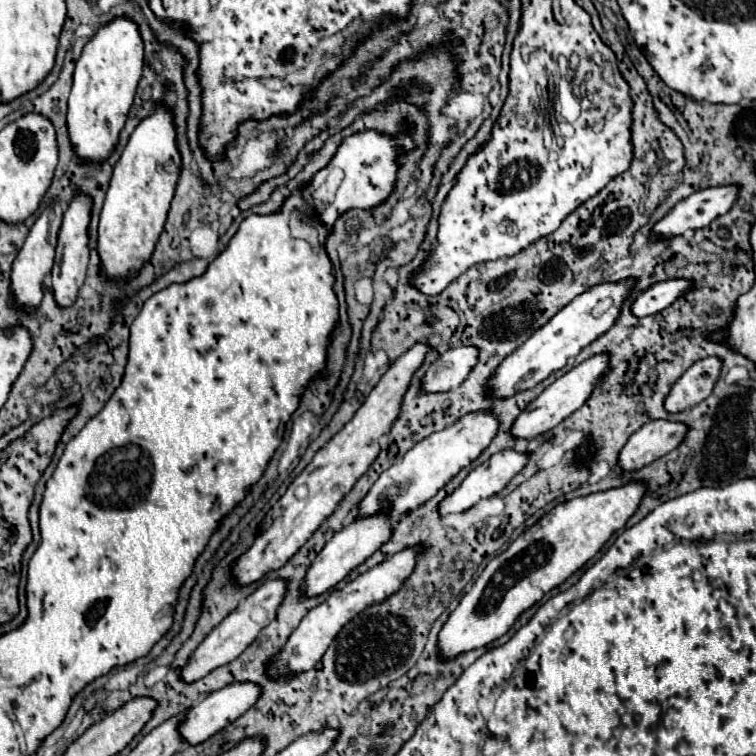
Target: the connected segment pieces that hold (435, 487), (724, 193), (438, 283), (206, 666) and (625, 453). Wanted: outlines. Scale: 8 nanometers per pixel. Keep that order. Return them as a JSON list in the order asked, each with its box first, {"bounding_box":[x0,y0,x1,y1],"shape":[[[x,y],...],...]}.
[{"bounding_box":[359,412,499,516],"shape":[[[469,412],[459,418],[455,424],[423,438],[417,446],[413,446],[401,462],[385,470],[379,480],[373,484],[369,494],[363,498],[359,516],[369,516],[379,512],[381,508],[389,508],[391,516],[399,516],[405,510],[415,510],[429,498],[433,498],[451,478],[455,478],[465,466],[479,458],[479,454],[491,444],[499,430],[499,420],[493,412]]]},{"bounding_box":[651,184,741,238],"shape":[[[727,184],[695,192],[693,196],[681,200],[663,220],[653,226],[651,238],[673,238],[689,228],[705,228],[717,216],[729,212],[739,196],[739,190],[741,186]]]},{"bounding_box":[413,112,633,296],"shape":[[[619,112],[619,116],[621,120],[607,124],[599,132],[595,132],[589,124],[575,124],[575,136],[567,138],[565,146],[555,148],[555,156],[551,158],[549,150],[543,144],[543,134],[533,134],[531,128],[513,128],[509,122],[511,118],[501,114],[487,146],[473,154],[467,166],[457,176],[457,184],[453,186],[441,208],[437,246],[429,254],[421,272],[415,276],[413,284],[423,294],[435,296],[443,292],[455,278],[459,278],[473,264],[515,256],[535,240],[553,234],[577,206],[593,198],[601,188],[605,188],[605,184],[611,178],[619,176],[629,168],[633,158],[631,114]]]},{"bounding_box":[181,580,287,682],"shape":[[[267,580],[263,582],[253,594],[249,594],[245,598],[243,604],[239,604],[235,608],[235,612],[231,612],[219,626],[215,626],[211,630],[211,634],[199,644],[199,648],[191,654],[187,666],[181,672],[181,678],[185,682],[195,682],[199,678],[203,678],[205,674],[209,674],[213,668],[219,668],[223,664],[229,664],[231,660],[235,660],[261,632],[261,628],[265,628],[267,624],[271,624],[277,618],[277,608],[283,602],[283,596],[287,592],[287,580]]]},{"bounding_box":[619,420,687,470],"shape":[[[651,420],[641,430],[637,430],[619,456],[619,466],[623,470],[639,470],[653,460],[665,456],[681,444],[687,432],[687,424],[669,420]]]}]

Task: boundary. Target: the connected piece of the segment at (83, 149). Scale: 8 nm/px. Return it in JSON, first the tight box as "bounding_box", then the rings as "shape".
{"bounding_box":[69,16,143,162],"shape":[[[117,16],[111,22],[99,26],[75,64],[73,90],[69,96],[69,136],[77,156],[83,162],[103,162],[115,148],[119,132],[133,104],[141,72],[143,38],[139,26],[125,16]]]}

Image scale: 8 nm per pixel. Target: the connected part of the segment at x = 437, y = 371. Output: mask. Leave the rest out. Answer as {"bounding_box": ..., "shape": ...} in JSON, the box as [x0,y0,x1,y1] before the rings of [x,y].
{"bounding_box":[423,346,477,392],"shape":[[[459,346],[447,350],[439,356],[423,378],[425,392],[447,392],[457,388],[471,372],[473,364],[477,364],[477,348],[473,346]]]}

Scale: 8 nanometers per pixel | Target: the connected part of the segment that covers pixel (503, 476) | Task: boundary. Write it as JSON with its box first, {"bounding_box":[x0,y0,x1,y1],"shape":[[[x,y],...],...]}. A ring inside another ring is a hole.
{"bounding_box":[439,448,527,516],"shape":[[[513,448],[493,454],[479,468],[469,472],[463,484],[441,502],[439,512],[443,516],[451,512],[465,512],[473,508],[479,500],[499,494],[511,482],[511,478],[525,468],[527,460],[527,452],[517,452]]]}

